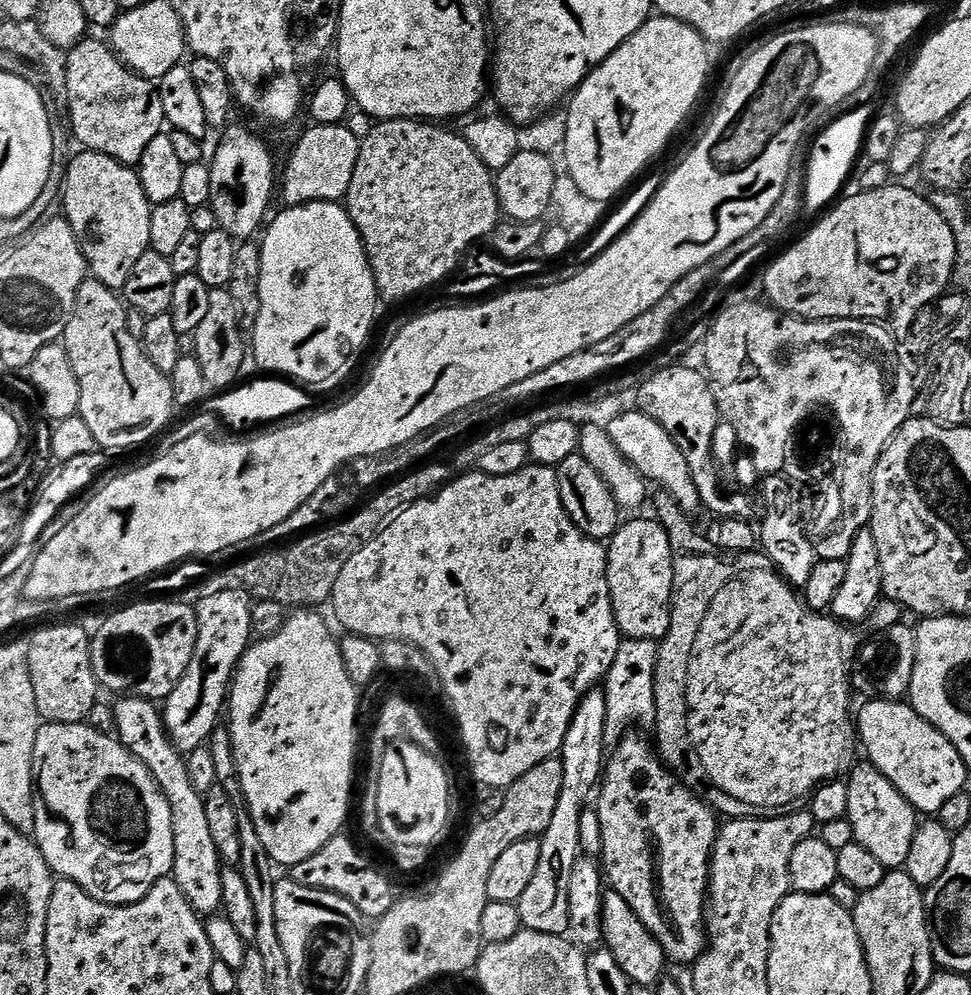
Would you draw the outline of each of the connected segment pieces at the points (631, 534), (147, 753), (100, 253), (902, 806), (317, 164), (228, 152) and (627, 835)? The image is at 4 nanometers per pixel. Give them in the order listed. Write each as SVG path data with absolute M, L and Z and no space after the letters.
M659 519L632 520L621 523L611 540L608 549L608 585L612 595L612 609L616 615L616 625L627 639L661 641L670 630L672 621L672 591L674 590L673 543L669 529Z
M129 696L115 705L115 735L128 751L133 752L150 770L158 786L170 802L174 826L174 866L172 876L186 894L192 909L201 914L216 914L222 908L222 861L210 834L210 821L206 818L205 797L194 790L185 757L173 744L165 728L161 709L151 700Z
M80 150L80 153L68 164L68 173L64 176L64 212L63 219L77 236L80 247L84 249L84 258L88 262L91 275L101 280L113 290L123 290L130 278L130 270L142 254L150 248L150 214L153 205L149 204L144 187L140 181L139 171L127 164L120 164L101 152Z
M863 762L852 772L852 777L847 777L848 793L850 802L848 803L848 814L846 819L852 823L852 829L856 835L855 843L861 844L886 870L900 870L907 865L910 846L914 842L914 834L918 827L918 813L909 804L906 797L890 783L882 773L870 762Z
M343 123L319 124L301 138L288 160L288 169L284 172L284 204L295 206L297 204L313 204L314 202L340 202L345 199L350 190L350 182L354 178L354 166L358 166L361 137L355 136L350 129L344 128Z
M232 126L223 135L225 136L221 138L220 145L212 156L212 181L208 184L208 192L212 195L210 205L217 216L219 227L237 241L244 242L265 227L266 217L269 215L268 203L272 200L272 156L268 153L267 146L254 133L247 132L244 128Z
M628 734L611 749L610 755L606 760L606 767L602 773L602 783L598 788L598 799L596 804L596 820L598 823L598 831L602 834L602 846L598 849L599 855L604 855L602 859L602 872L606 877L607 883L610 885L611 891L622 894L622 898L626 898L626 902L630 906L630 910L634 910L634 914L638 914L638 918L646 926L646 930L650 930L652 937L662 946L665 957L669 961L672 960L676 964L685 964L691 966L704 953L706 947L706 901L708 898L708 878L710 875L710 857L712 848L716 845L716 837L718 835L718 823L716 824L716 816L695 796L697 793L693 791L689 785L685 784L663 760L660 759L657 749L651 743L648 744L640 736Z

